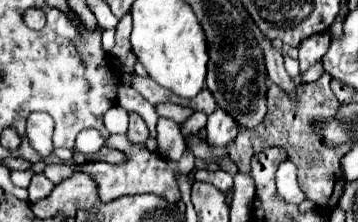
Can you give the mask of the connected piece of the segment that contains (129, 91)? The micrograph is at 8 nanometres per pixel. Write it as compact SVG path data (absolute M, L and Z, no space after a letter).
M119 86L117 102L119 102L119 106L123 106L127 112L137 112L137 114L141 114L143 120L147 122L147 128L149 128L149 132L151 132L151 138L157 138L155 124L157 124L159 114L155 112L155 108L153 108L141 94L137 94L131 86Z

